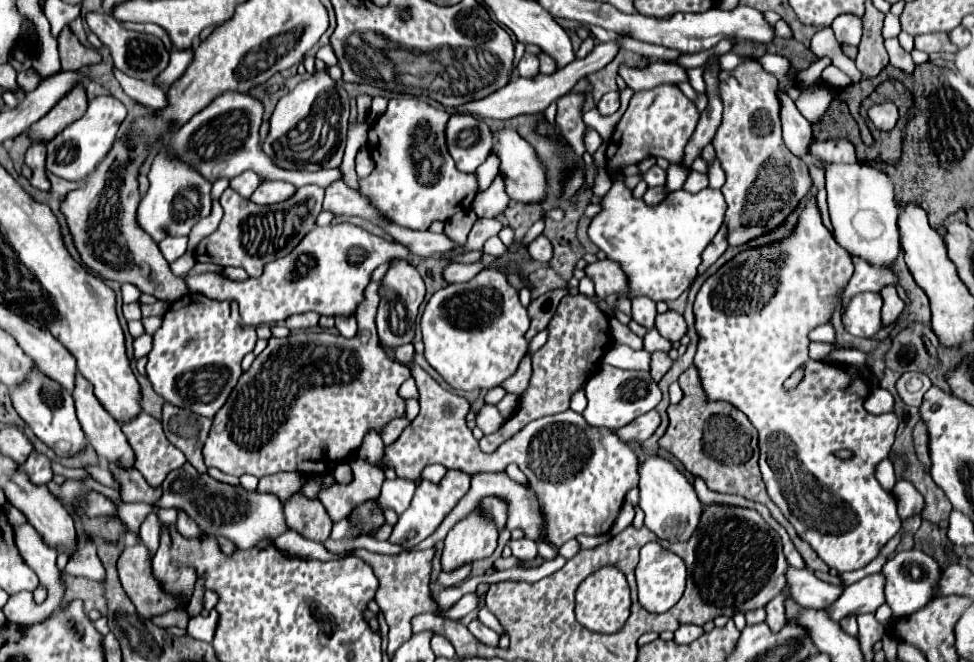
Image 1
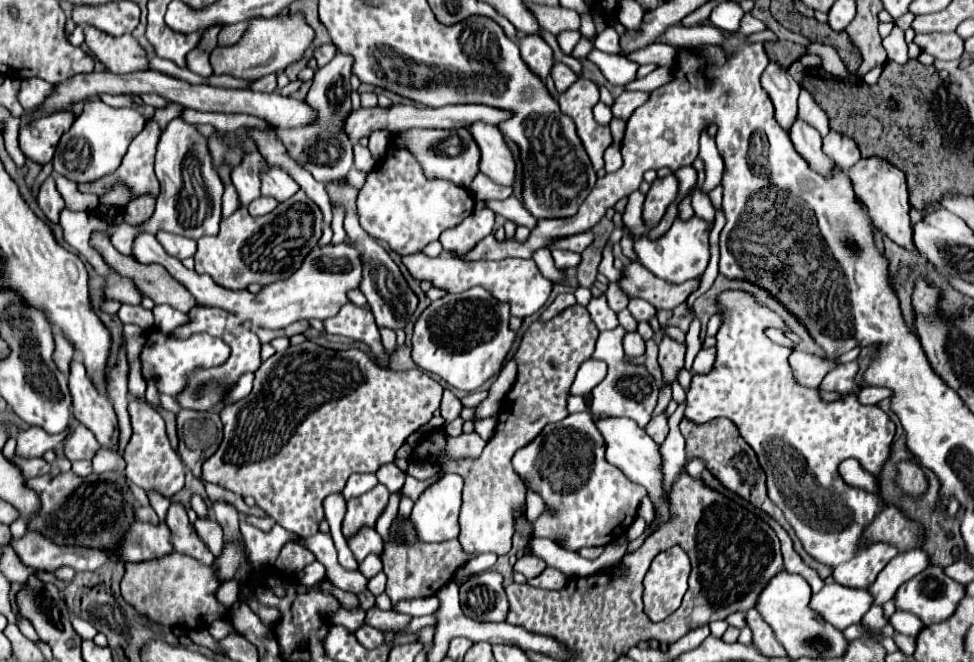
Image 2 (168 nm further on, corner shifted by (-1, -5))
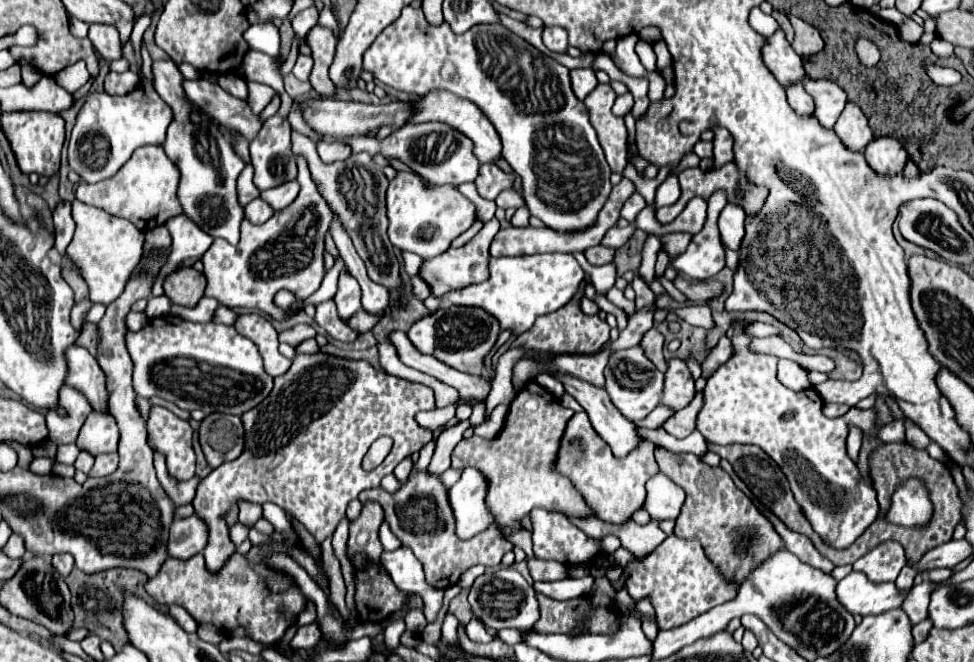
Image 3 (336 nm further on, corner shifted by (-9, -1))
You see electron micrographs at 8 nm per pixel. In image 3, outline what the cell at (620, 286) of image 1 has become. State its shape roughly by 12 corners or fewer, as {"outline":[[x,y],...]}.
{"outline":[[720,281],[674,285],[694,303],[708,303],[724,293]]}

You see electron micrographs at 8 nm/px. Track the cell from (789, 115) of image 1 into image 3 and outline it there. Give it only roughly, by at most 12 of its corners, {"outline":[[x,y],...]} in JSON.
{"outline":[[782,29],[762,45],[764,65],[784,87],[806,79]]}

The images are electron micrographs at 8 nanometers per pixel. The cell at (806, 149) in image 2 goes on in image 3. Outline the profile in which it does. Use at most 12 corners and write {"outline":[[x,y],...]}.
{"outline":[[804,83],[786,87],[788,103],[800,115],[814,113],[814,101]]}

